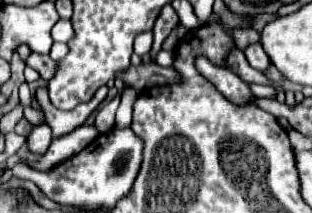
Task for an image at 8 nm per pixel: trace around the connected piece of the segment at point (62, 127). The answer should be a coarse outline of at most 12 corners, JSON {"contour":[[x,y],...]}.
{"contour":[[44,87],[36,99],[44,109],[54,137],[84,125],[90,113],[104,101],[108,87],[100,87],[88,103],[60,111],[50,103]]}

